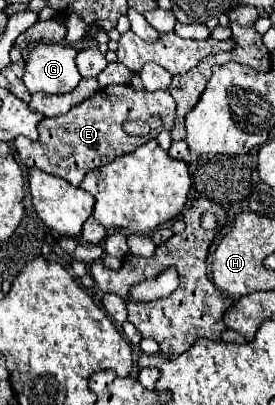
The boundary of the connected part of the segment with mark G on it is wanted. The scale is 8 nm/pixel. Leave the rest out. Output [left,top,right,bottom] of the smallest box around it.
[25,44,81,94]

